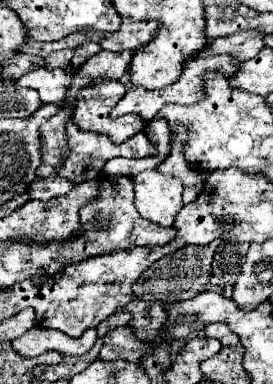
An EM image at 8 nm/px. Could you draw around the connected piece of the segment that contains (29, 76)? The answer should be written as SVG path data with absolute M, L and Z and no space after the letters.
M37 68L33 72L27 72L17 80L19 86L35 88L41 96L41 102L61 102L63 106L63 90L67 90L67 72L65 70L47 70Z

